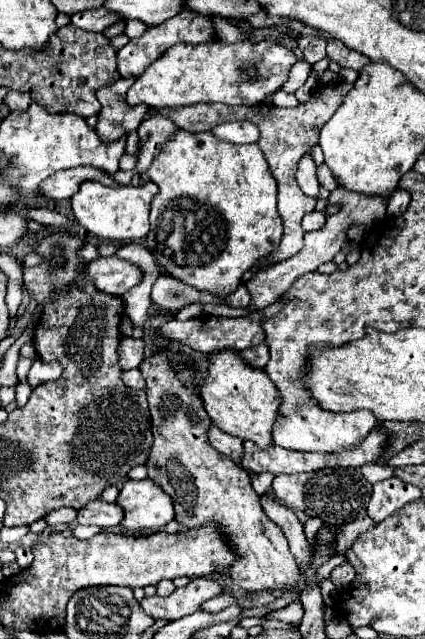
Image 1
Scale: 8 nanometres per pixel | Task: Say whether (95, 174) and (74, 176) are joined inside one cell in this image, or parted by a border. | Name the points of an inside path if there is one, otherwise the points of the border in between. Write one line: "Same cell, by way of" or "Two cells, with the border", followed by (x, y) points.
Same cell, by way of (85, 172)

